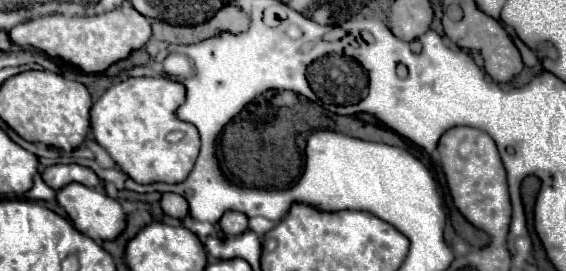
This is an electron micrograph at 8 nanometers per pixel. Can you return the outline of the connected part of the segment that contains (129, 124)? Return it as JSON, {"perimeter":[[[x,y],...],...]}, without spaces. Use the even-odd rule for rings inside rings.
{"perimeter":[[[163,76],[155,78],[127,78],[121,82],[115,82],[91,108],[91,128],[95,140],[109,152],[109,156],[117,162],[117,166],[131,176],[139,184],[151,184],[151,182],[167,182],[177,184],[183,182],[189,172],[193,170],[193,164],[199,156],[199,132],[193,124],[183,122],[177,118],[177,108],[185,102],[185,86],[177,80],[169,80]],[[173,130],[183,130],[185,138],[177,144],[171,144],[165,140],[165,136]]]}

